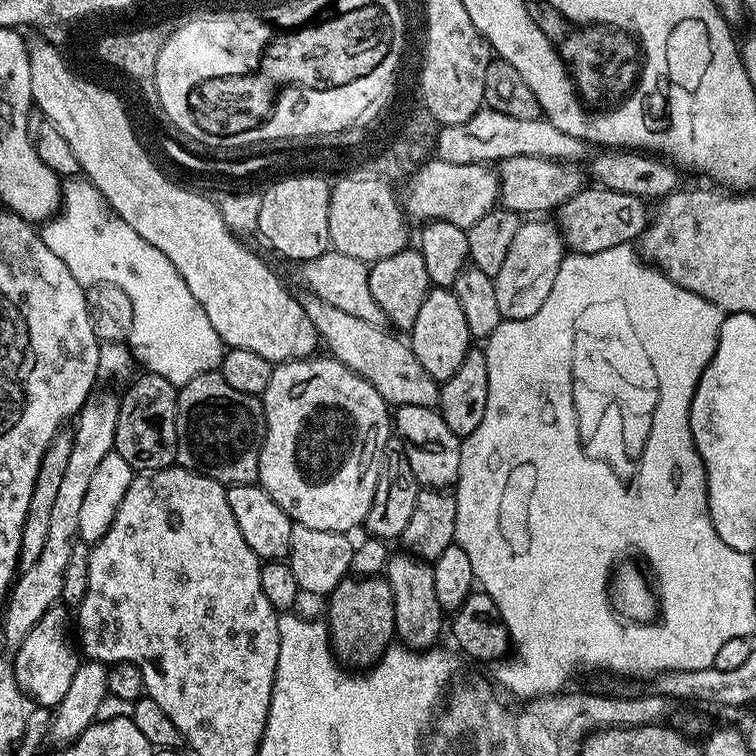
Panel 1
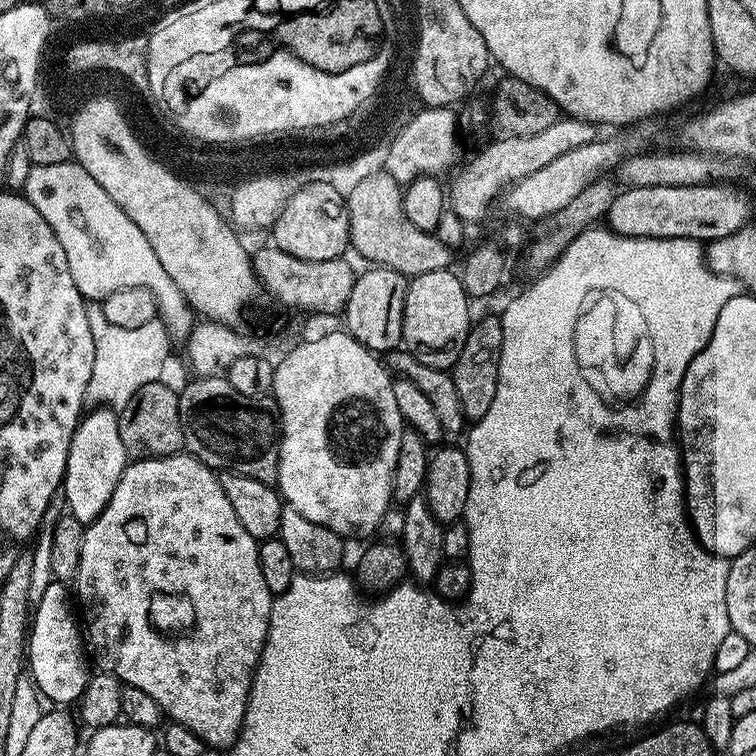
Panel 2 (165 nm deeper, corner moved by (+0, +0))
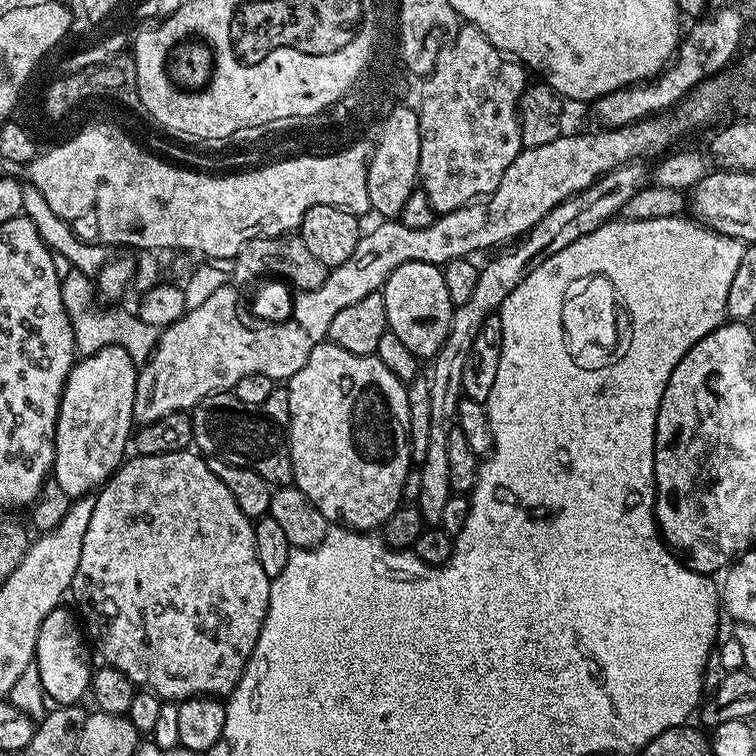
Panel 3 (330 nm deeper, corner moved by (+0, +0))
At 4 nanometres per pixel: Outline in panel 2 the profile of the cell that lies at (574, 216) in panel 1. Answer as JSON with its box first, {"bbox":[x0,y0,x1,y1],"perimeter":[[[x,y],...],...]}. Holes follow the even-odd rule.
{"bbox":[606,182,752,242],"perimeter":[[[724,182],[699,184],[698,186],[642,186],[641,188],[624,188],[617,193],[608,210],[606,224],[619,236],[650,238],[651,240],[699,240],[711,242],[726,238],[749,223],[748,215],[752,212],[749,193]]]}

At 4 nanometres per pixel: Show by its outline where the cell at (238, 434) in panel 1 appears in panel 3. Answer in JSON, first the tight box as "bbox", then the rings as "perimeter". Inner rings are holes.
{"bbox":[190,391,292,486],"perimeter":[[[231,391],[216,392],[212,396],[202,398],[190,409],[192,417],[192,444],[205,457],[213,456],[222,462],[230,462],[230,466],[242,466],[246,470],[254,470],[254,474],[262,474],[266,482],[273,486],[292,484],[292,455],[288,453],[288,434],[283,423],[275,424],[267,416],[264,408],[251,408],[246,402],[238,402]]]}

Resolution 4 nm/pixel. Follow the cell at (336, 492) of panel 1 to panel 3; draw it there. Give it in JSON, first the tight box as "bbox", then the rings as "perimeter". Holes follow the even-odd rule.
{"bbox":[286,342,414,532],"perimeter":[[[325,342],[314,346],[314,350],[310,350],[310,358],[306,362],[306,366],[302,366],[302,370],[298,370],[298,374],[294,374],[287,380],[286,388],[288,388],[286,431],[288,453],[292,455],[292,484],[298,490],[302,490],[302,494],[306,494],[306,498],[310,498],[310,502],[314,502],[314,506],[318,506],[318,510],[322,510],[324,517],[333,525],[351,528],[358,532],[372,532],[379,529],[390,518],[390,514],[394,514],[394,510],[400,507],[402,486],[406,482],[406,474],[414,464],[408,437],[410,406],[408,405],[408,390],[405,381],[390,374],[390,370],[386,370],[386,366],[382,366],[382,362],[374,354],[370,356],[350,354],[350,350],[342,350],[342,346]]]}

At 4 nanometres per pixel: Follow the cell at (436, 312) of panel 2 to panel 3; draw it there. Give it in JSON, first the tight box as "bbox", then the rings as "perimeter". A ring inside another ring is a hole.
{"bbox":[382,262,454,356],"perimeter":[[[402,262],[402,266],[398,266],[398,270],[390,274],[390,278],[386,278],[382,291],[386,302],[388,331],[398,334],[401,342],[416,356],[436,356],[446,342],[446,334],[450,334],[454,311],[441,265],[430,262]]]}

